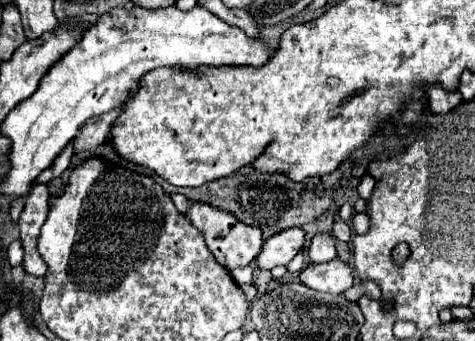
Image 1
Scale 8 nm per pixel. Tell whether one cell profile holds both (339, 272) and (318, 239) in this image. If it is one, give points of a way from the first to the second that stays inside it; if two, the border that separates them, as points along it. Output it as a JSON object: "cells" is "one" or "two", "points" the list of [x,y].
{"cells":"two","points":[[311,263],[324,264],[325,262],[336,260],[338,257]]}

